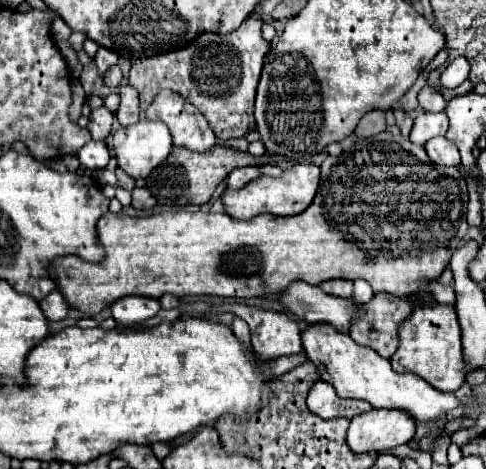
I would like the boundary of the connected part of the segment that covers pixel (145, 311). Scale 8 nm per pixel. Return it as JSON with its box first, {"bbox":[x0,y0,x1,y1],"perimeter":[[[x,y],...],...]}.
{"bbox":[112,296,160,326],"perimeter":[[[124,296],[112,304],[112,316],[118,324],[134,326],[154,318],[160,312],[160,302],[156,298],[144,296]]]}

